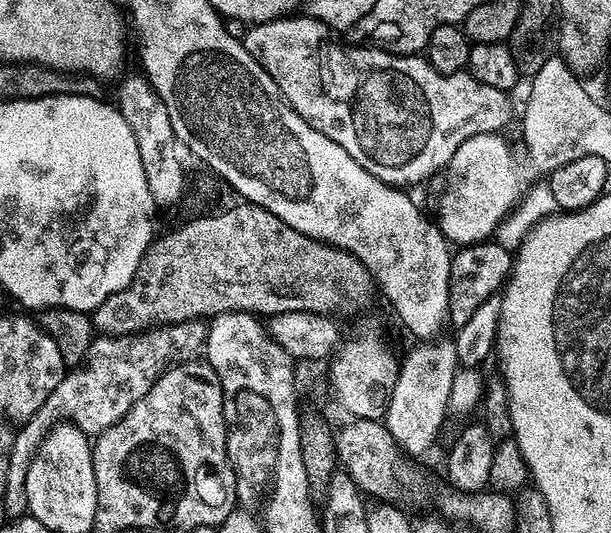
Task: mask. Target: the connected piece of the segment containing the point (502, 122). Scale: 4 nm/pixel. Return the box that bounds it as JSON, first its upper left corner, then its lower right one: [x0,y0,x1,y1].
[242,17,512,183]

